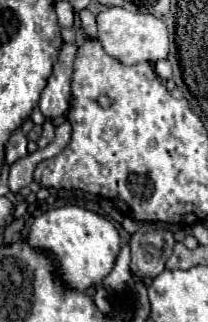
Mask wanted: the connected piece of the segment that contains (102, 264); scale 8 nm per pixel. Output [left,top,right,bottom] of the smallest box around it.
[27,204,121,290]

